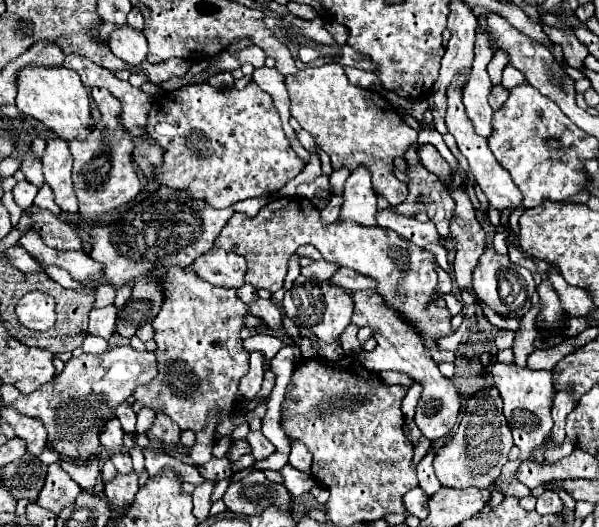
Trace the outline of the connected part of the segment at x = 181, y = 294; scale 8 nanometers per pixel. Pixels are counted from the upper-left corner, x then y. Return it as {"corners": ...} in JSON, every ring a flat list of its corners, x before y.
{"corners":[[169,268,153,272,153,276,163,282,165,290,165,302,151,322,151,326,155,328,153,340,157,342,157,348,153,354,157,358,159,374,149,384,137,388,133,398,153,412,167,414,181,430,191,430,199,434,207,426,211,410,217,412,217,420,221,422,229,418,239,404,239,380,249,372,247,350,243,348,239,332,243,330,249,306,237,298,235,288,217,288,201,280,193,270]]}

